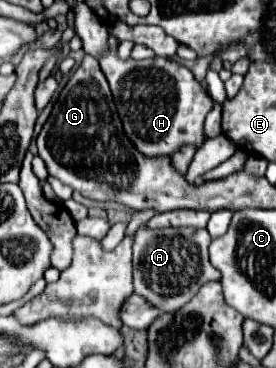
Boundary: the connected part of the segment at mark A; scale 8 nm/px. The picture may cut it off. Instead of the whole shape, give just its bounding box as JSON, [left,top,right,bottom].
[134,225,220,313]

